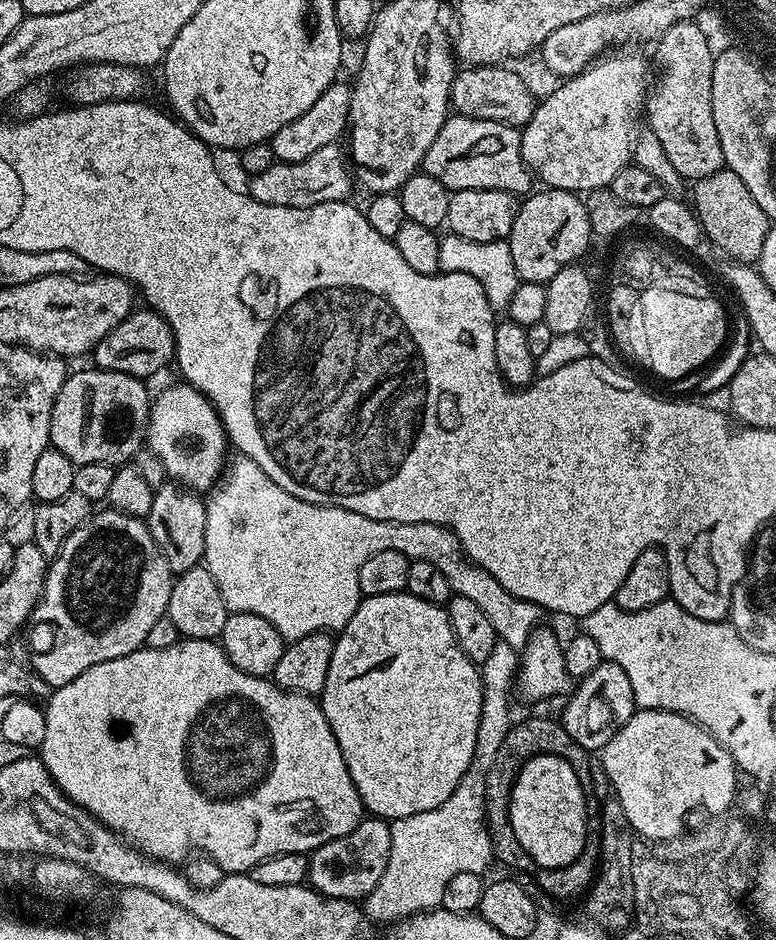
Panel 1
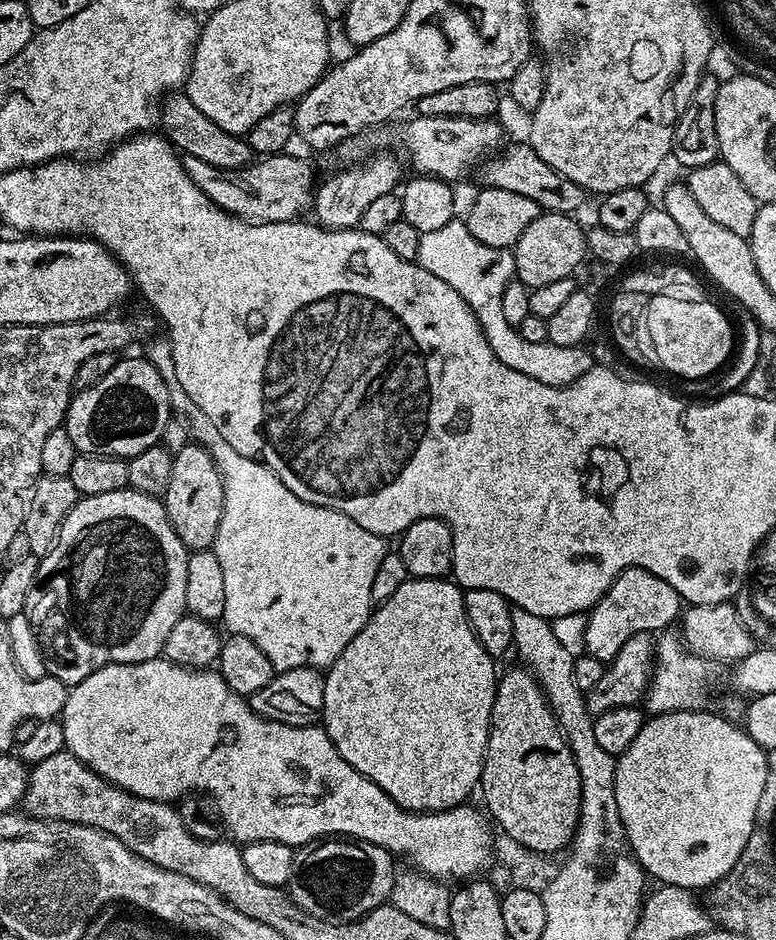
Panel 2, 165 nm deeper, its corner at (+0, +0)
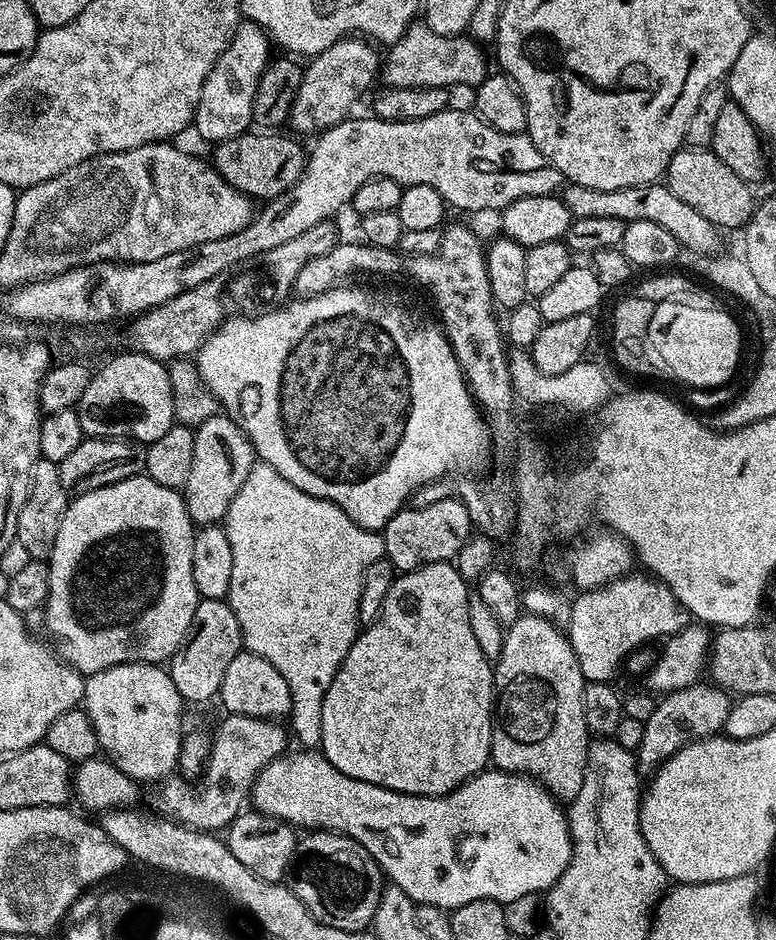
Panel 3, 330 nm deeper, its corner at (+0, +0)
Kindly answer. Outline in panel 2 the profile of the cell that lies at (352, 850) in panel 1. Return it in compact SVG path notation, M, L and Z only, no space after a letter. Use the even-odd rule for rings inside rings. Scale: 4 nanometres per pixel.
M321 838L311 844L299 845L295 854L294 874L286 891L306 914L348 924L351 920L362 919L370 910L389 903L398 867L392 853L382 846L351 838Z

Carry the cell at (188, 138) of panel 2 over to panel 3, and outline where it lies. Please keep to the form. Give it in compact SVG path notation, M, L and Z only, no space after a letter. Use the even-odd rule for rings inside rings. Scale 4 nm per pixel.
M249 130L240 136L219 141L215 145L212 165L227 184L256 202L273 200L278 194L290 190L304 173L306 148L284 134L269 134L264 130Z

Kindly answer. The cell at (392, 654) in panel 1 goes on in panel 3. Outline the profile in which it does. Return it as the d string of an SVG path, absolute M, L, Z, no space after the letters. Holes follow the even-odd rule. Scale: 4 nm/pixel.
M452 562L427 564L412 572L397 575L396 581L390 586L390 594L386 594L386 602L382 602L378 618L357 635L346 658L340 663L339 670L334 674L334 682L330 682L330 690L326 690L326 698L322 702L322 738L319 751L342 774L411 796L447 796L489 767L492 758L494 668L490 660L488 664L488 656L472 629L472 608L468 605L468 592L470 596L469 581L462 578L459 567Z

